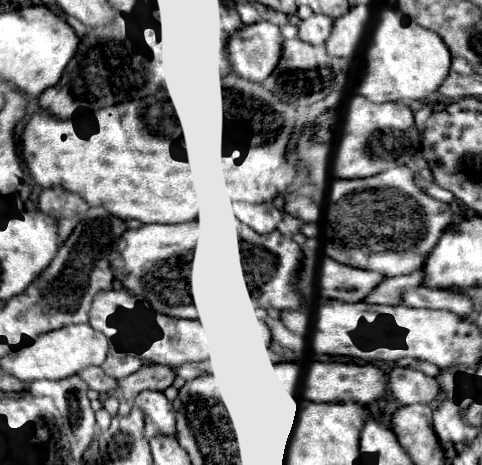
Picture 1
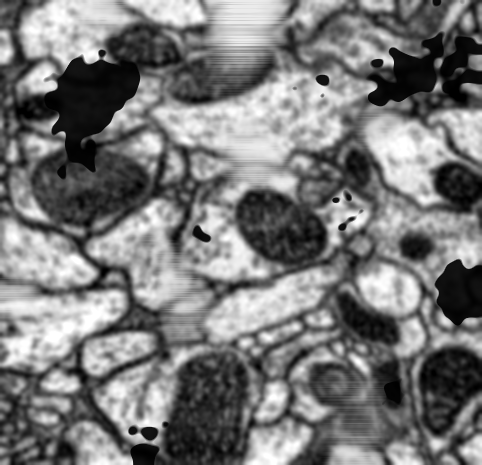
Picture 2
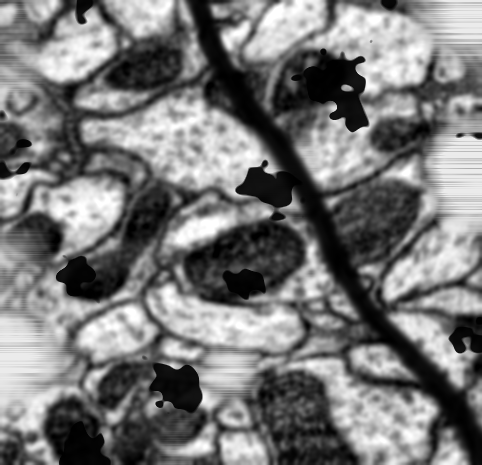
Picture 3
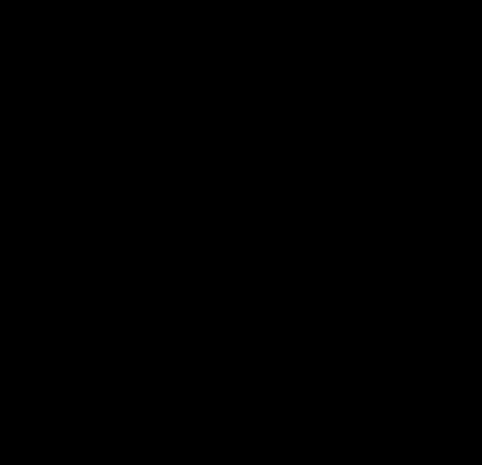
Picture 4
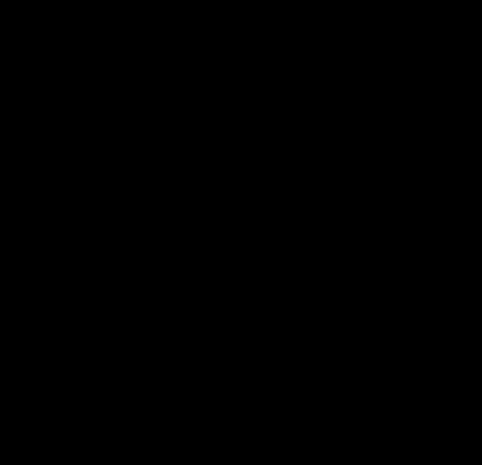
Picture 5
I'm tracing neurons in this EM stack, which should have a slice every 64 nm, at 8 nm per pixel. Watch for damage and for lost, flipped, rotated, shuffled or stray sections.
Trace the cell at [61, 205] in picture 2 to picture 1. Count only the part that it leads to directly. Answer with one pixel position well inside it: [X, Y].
[377, 223]

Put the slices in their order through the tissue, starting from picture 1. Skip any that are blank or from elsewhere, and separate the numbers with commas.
1, 3, 2

